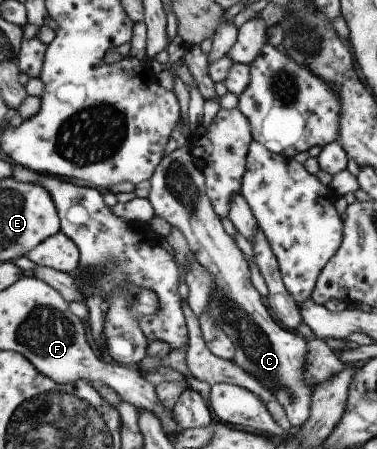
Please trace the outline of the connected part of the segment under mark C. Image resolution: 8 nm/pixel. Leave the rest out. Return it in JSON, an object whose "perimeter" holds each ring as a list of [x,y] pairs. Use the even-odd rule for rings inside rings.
{"perimeter":[[[187,146],[164,155],[151,176],[151,191],[147,199],[157,217],[165,219],[183,233],[196,260],[213,275],[215,293],[204,310],[211,313],[217,325],[233,342],[233,361],[273,393],[273,398],[281,403],[280,410],[286,413],[295,430],[309,419],[311,409],[311,385],[307,385],[303,377],[308,339],[287,328],[283,329],[261,302],[261,294],[251,283],[247,258],[235,240],[225,232],[220,217],[213,209],[201,168],[193,161]]]}

